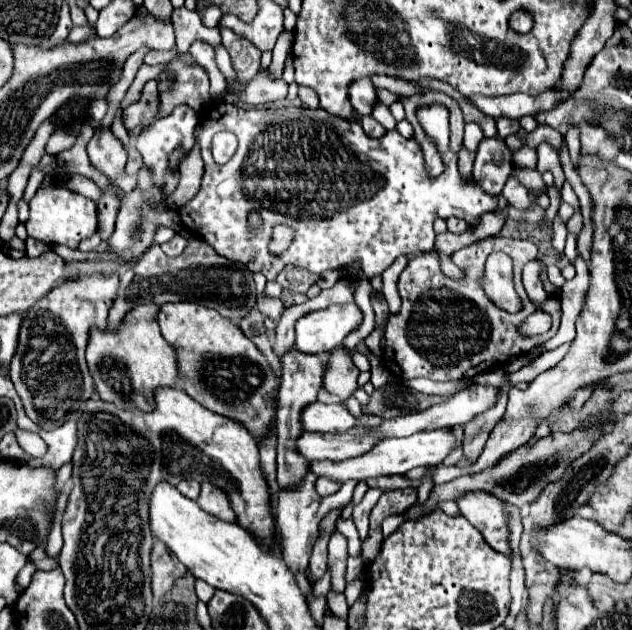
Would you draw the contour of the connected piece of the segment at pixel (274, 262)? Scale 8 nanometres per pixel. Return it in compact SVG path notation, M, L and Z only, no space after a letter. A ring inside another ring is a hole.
M213 101L201 113L199 125L195 129L205 161L205 173L197 195L179 209L181 225L185 231L193 231L193 235L207 241L219 255L233 261L243 261L251 271L263 273L269 281L273 281L277 273L289 263L311 273L323 273L327 269L339 269L355 259L361 261L361 269L369 279L381 275L397 255L433 249L433 221L437 217L447 219L455 215L465 219L469 225L475 225L483 213L495 211L497 207L497 197L487 195L471 181L471 177L467 183L461 181L457 157L449 151L447 109L439 103L425 105L417 109L417 119L431 141L435 141L445 161L445 171L435 179L427 179L423 153L417 141L401 137L395 129L387 131L379 139L373 139L365 135L363 127L357 121L339 119L321 107L315 111L293 105L281 109L243 109L233 103ZM219 131L231 131L239 139L235 155L225 165L213 163L209 151L211 139ZM249 211L261 213L265 223L261 231L247 231ZM277 225L285 225L295 231L289 249L281 255L273 255L267 249L273 227Z

